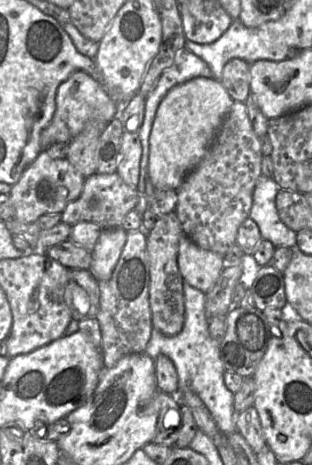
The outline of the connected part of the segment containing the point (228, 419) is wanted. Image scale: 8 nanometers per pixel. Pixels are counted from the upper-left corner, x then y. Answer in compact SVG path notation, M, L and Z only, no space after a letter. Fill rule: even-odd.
M183 280L185 321L183 329L175 336L166 336L152 329L145 353L153 360L165 355L172 360L178 375L178 391L192 391L208 408L220 432L225 435L237 431L234 410L234 393L224 383L225 368L220 355L220 343L209 334L209 320L205 312L205 293Z

